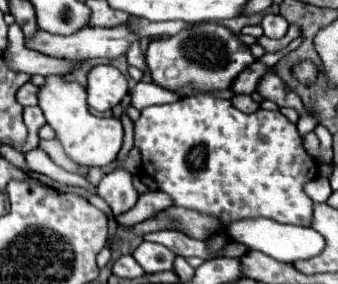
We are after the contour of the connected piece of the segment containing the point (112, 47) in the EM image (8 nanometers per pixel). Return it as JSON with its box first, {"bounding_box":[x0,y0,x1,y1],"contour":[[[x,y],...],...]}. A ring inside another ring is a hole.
{"bounding_box":[25,26,139,60],"contour":[[[115,26],[115,28],[83,28],[71,36],[53,36],[43,30],[37,30],[35,36],[25,38],[25,44],[31,50],[37,50],[47,56],[57,56],[57,58],[69,58],[69,60],[87,60],[87,58],[105,58],[105,60],[115,60],[127,52],[131,42],[139,40],[129,26]]]}

